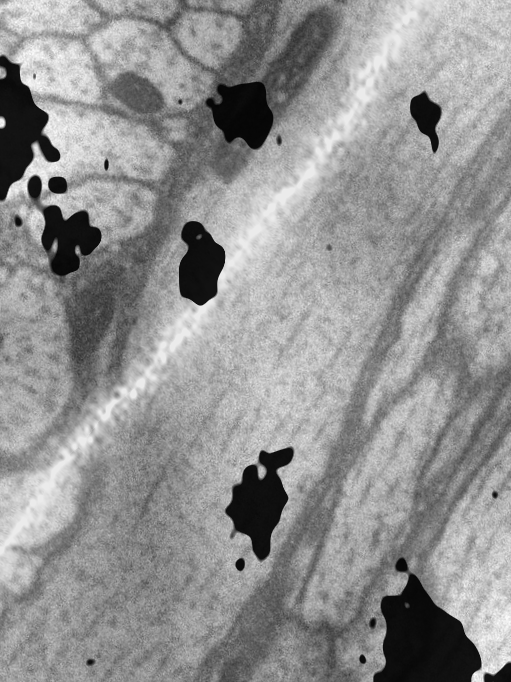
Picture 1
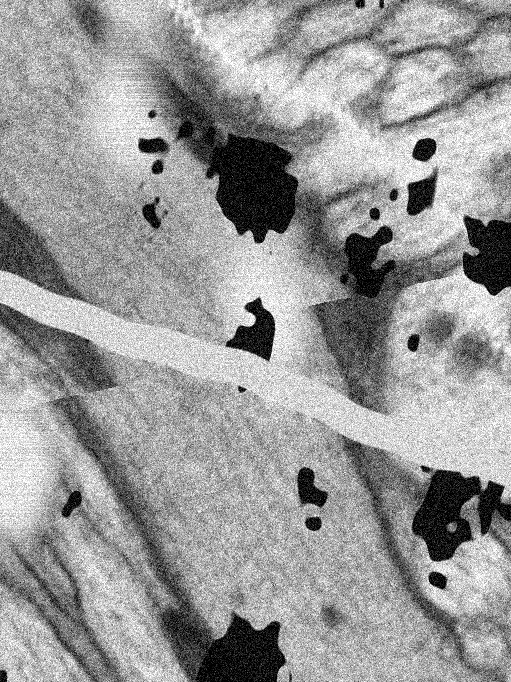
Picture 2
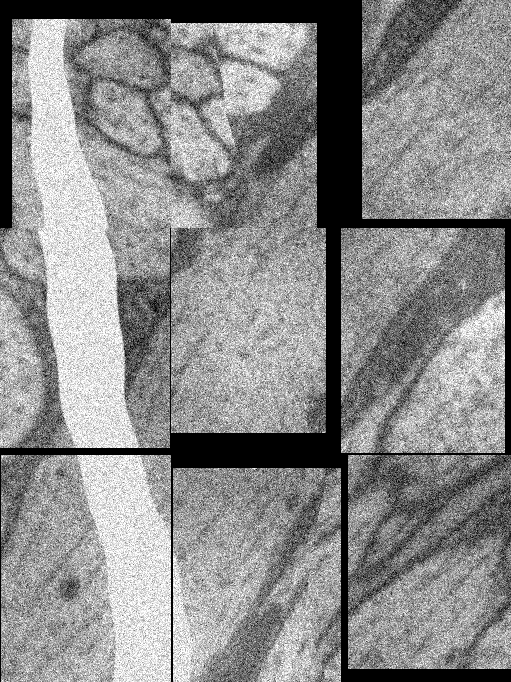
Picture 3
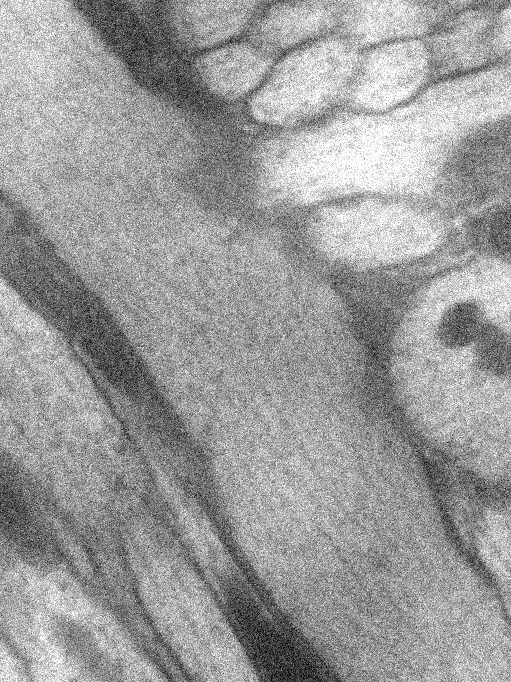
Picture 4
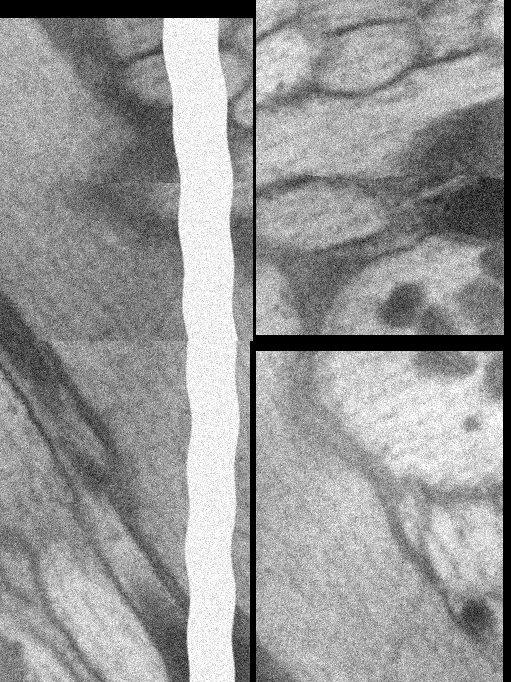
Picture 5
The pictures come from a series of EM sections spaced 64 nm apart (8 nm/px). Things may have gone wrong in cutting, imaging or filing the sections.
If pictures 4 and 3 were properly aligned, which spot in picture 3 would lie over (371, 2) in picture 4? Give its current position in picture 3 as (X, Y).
(147, 48)

